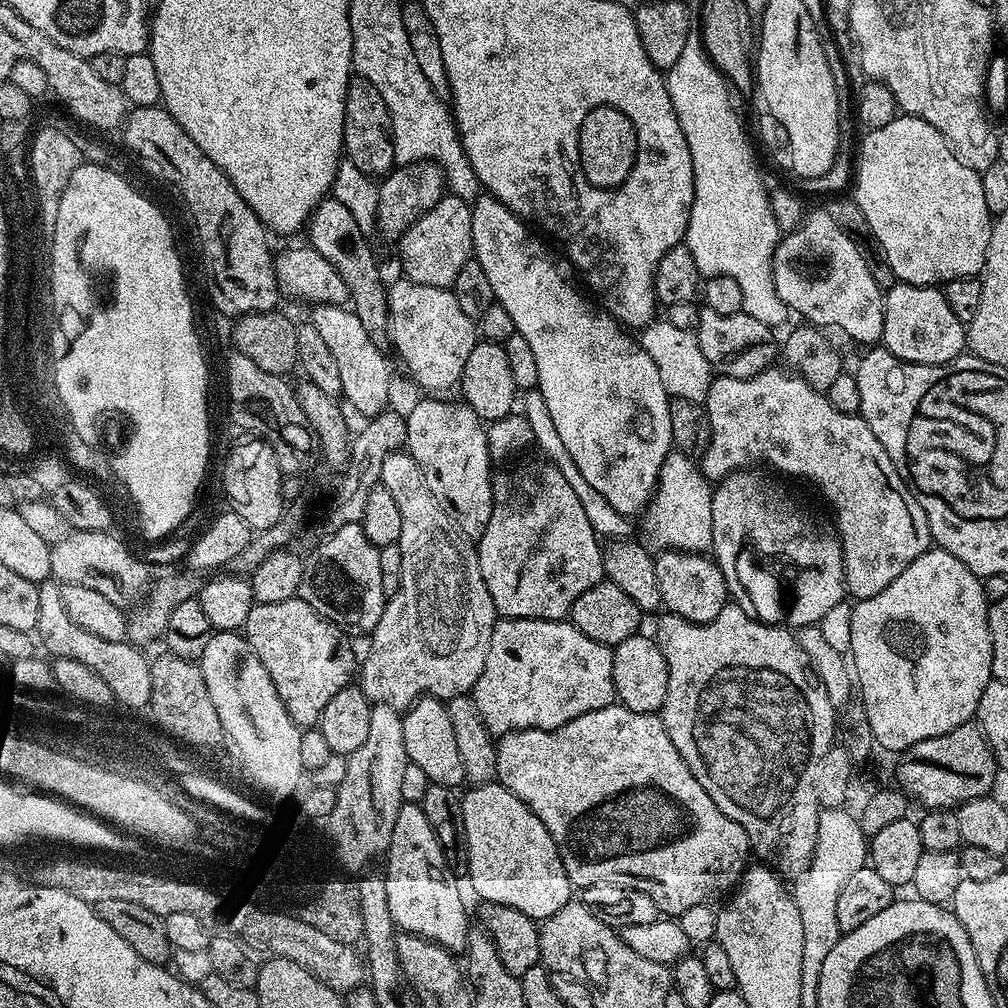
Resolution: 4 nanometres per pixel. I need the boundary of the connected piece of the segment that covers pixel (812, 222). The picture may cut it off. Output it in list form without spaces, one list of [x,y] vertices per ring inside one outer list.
[[[826,210],[820,212],[809,211],[802,223],[794,229],[794,231],[787,233],[781,239],[780,243],[776,245],[776,253],[774,254],[774,286],[778,290],[778,298],[782,298],[782,302],[786,302],[786,306],[796,315],[805,316],[807,323],[812,326],[825,326],[829,324],[832,328],[841,328],[846,335],[852,340],[857,340],[863,346],[872,346],[883,337],[884,334],[884,297],[885,293],[878,286],[878,282],[874,282],[874,277],[870,274],[870,270],[864,261],[864,253],[861,245],[853,237],[849,236],[847,232],[836,225],[834,218]]]

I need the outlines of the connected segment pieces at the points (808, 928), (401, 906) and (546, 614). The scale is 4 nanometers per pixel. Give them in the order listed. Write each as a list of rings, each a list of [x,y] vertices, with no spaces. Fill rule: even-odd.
[[[847,807],[826,808],[818,818],[818,842],[810,866],[795,881],[794,895],[798,915],[802,917],[802,986],[801,997],[805,1001],[815,1001],[818,994],[818,978],[822,978],[822,965],[830,950],[839,942],[838,897],[846,887],[846,881],[866,866],[869,841],[864,835],[859,819],[848,813]]]
[[[419,804],[400,805],[386,853],[387,860],[388,872],[384,876],[384,885],[397,929],[441,944],[453,954],[463,953],[468,946],[470,931],[464,896],[456,885],[459,884],[457,877],[444,866],[442,846],[430,822],[426,822],[426,814]]]
[[[540,460],[493,475],[490,522],[486,522],[486,530],[480,535],[476,548],[486,590],[490,590],[497,613],[509,620],[565,619],[578,594],[586,594],[590,586],[605,579],[602,544],[590,526],[590,518],[586,518],[586,510],[582,510],[582,502],[578,502],[570,482],[562,478],[562,470]]]

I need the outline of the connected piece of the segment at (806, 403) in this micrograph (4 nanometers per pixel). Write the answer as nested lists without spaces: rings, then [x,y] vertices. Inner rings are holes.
[[[773,366],[745,380],[717,375],[702,403],[710,422],[710,446],[706,446],[704,455],[698,460],[704,477],[710,482],[719,482],[731,472],[767,466],[777,468],[772,469],[777,473],[785,472],[788,476],[809,480],[836,511],[834,531],[840,537],[844,587],[849,597],[856,600],[874,598],[874,594],[886,590],[886,586],[890,586],[890,582],[894,582],[914,558],[928,551],[932,535],[926,514],[906,482],[902,482],[894,462],[890,462],[890,454],[882,450],[882,442],[874,438],[874,430],[870,430],[858,414],[842,414],[834,410],[825,393],[814,390],[795,372],[784,366]]]

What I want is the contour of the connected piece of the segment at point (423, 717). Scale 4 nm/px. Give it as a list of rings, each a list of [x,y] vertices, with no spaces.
[[[421,696],[403,713],[403,718],[402,742],[406,746],[408,762],[425,772],[429,784],[459,789],[465,783],[462,757],[458,754],[454,726],[450,722],[445,701],[434,696]]]

